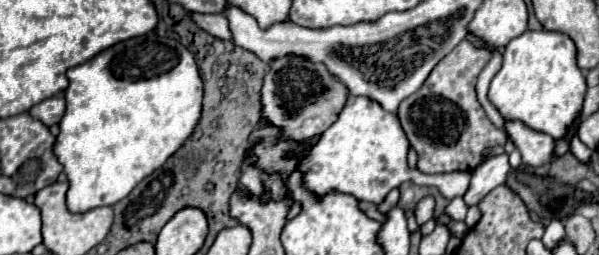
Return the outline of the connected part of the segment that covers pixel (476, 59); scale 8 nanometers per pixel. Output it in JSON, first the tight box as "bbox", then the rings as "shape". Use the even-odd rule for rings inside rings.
{"bbox":[398,39,506,175],"shape":[[[464,39],[432,69],[428,81],[400,103],[398,117],[412,149],[418,153],[418,171],[428,175],[474,171],[484,163],[486,149],[506,143],[506,133],[486,117],[476,99],[476,77],[488,61],[490,53],[486,49],[476,49]]]}

